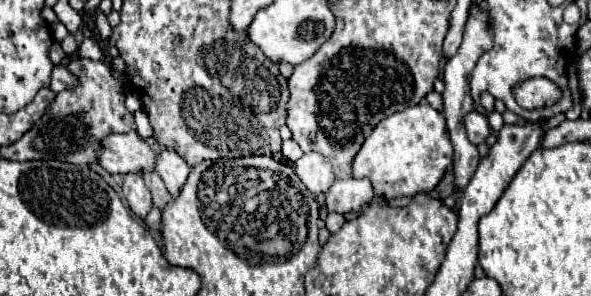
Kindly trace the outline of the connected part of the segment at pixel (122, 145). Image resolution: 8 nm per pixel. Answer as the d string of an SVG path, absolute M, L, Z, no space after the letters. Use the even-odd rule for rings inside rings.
M110 133L100 141L98 163L108 173L140 173L154 169L156 153L136 133Z

